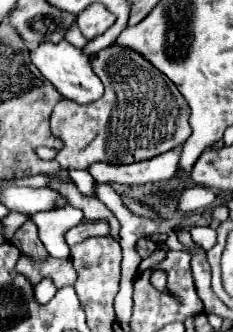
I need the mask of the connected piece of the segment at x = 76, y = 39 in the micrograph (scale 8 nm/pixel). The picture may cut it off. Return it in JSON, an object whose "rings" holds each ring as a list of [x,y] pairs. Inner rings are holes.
{"rings":[[[72,27],[72,31],[68,31],[66,41],[68,41],[68,43],[72,43],[74,47],[78,47],[78,49],[84,49],[84,47],[86,47],[86,43],[88,43],[88,39],[84,39],[84,35],[80,33],[80,29],[78,29],[78,27]]]}

